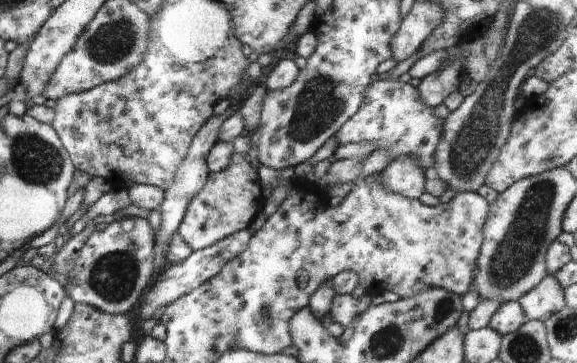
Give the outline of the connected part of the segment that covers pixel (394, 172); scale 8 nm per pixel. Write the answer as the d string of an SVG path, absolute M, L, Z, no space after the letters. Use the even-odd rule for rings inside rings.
M403 156L393 159L381 174L382 182L389 190L403 197L419 199L426 192L426 173L415 158Z

